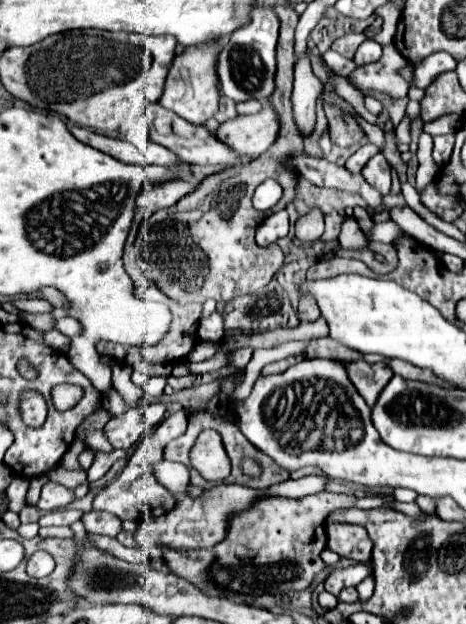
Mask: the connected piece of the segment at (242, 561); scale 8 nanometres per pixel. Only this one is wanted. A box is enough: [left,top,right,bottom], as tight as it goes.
[211,491,353,597]

